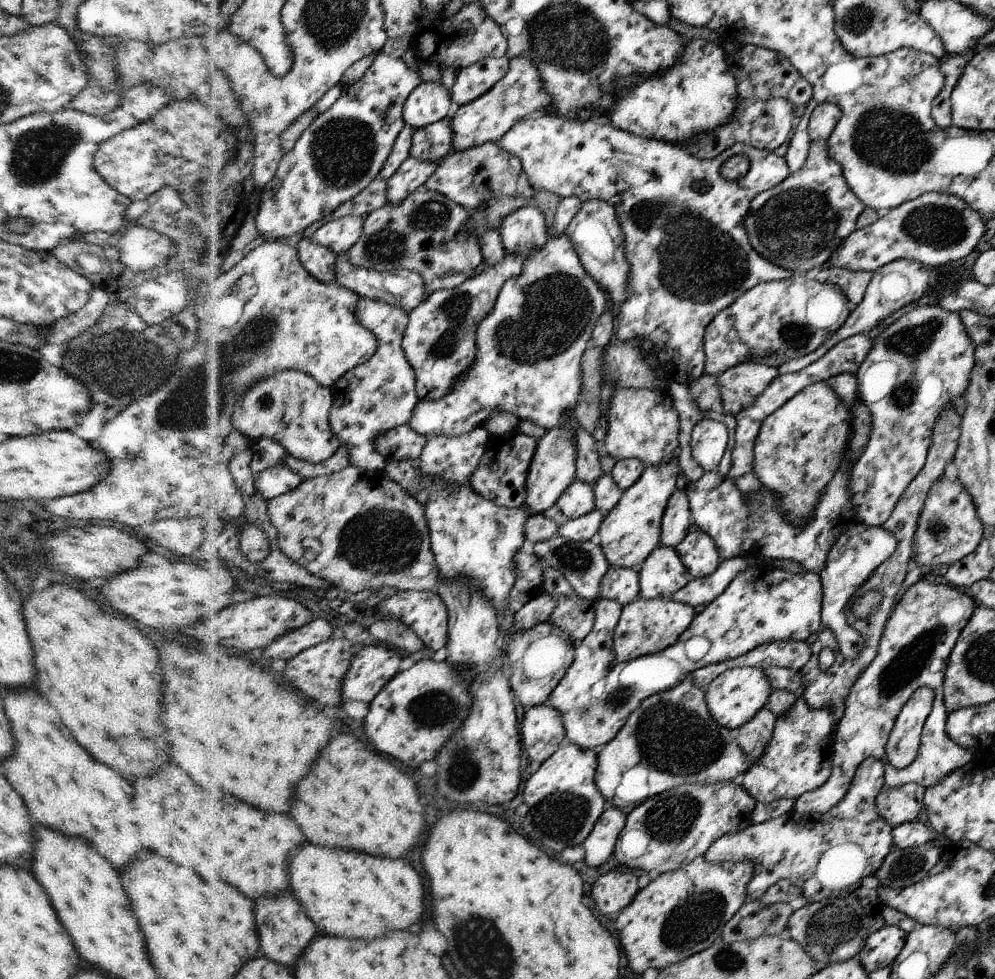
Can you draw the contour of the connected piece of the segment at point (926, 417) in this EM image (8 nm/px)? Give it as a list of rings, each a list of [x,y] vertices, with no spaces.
[[[940,305],[917,306],[874,338],[870,352],[863,358],[858,371],[854,372],[859,397],[872,415],[868,443],[863,454],[851,465],[848,480],[852,506],[856,506],[854,514],[860,523],[868,524],[868,527],[881,527],[892,515],[908,484],[924,468],[932,444],[934,426],[942,410],[946,406],[952,406],[956,412],[962,411],[964,394],[976,366],[975,352],[974,342],[968,336],[959,312],[944,310]]]

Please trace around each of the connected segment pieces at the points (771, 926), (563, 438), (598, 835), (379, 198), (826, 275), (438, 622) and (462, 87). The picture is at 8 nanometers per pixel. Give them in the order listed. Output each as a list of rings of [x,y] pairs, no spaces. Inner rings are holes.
[[[750,900],[724,925],[720,941],[733,945],[739,941],[755,940],[762,936],[781,936],[786,933],[787,923],[793,914],[788,903],[769,906],[759,900]]]
[[[567,425],[549,429],[537,440],[536,451],[532,458],[526,478],[525,508],[531,514],[543,514],[545,510],[557,504],[560,496],[571,487],[576,480],[576,444],[574,430]]]
[[[611,805],[608,807],[595,824],[591,834],[579,844],[584,848],[584,862],[588,866],[602,866],[608,860],[608,856],[614,854],[614,844],[620,832],[624,832],[626,820],[627,814],[623,814],[619,807],[612,808]]]
[[[379,177],[375,182],[368,186],[356,199],[344,204],[336,213],[334,219],[345,218],[346,216],[368,217],[372,212],[385,208],[390,203],[388,197],[389,182],[383,177]]]
[[[826,266],[822,270],[815,272],[812,277],[820,283],[838,286],[847,294],[851,308],[856,308],[862,302],[873,274],[867,271],[853,272],[852,270],[846,270],[846,268]]]
[[[398,590],[398,594],[382,600],[376,606],[376,614],[382,617],[398,618],[398,620],[406,621],[414,628],[418,635],[424,640],[424,643],[435,652],[448,647],[450,640],[450,613],[447,602],[438,591],[412,591]]]
[[[505,55],[502,58],[490,56],[458,70],[455,85],[451,90],[454,109],[467,106],[480,99],[480,96],[487,95],[504,76],[507,76],[508,68],[509,59]]]

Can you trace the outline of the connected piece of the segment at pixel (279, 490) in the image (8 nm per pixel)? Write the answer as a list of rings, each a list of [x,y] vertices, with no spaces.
[[[286,464],[268,468],[268,470],[260,472],[256,478],[257,492],[268,502],[288,492],[293,492],[303,482],[304,478]]]

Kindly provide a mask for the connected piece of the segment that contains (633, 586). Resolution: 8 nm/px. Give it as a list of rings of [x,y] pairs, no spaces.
[[[610,567],[600,584],[599,599],[618,601],[620,605],[631,604],[640,594],[638,569]]]

